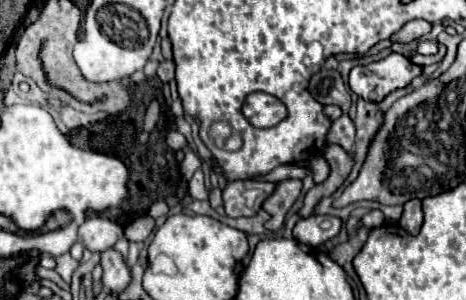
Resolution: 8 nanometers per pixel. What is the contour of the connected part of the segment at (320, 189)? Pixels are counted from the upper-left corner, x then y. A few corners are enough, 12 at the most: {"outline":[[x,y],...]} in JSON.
{"outline":[[329,144],[325,156],[331,172],[323,184],[307,192],[311,210],[321,198],[345,182],[353,156],[339,144]]}

